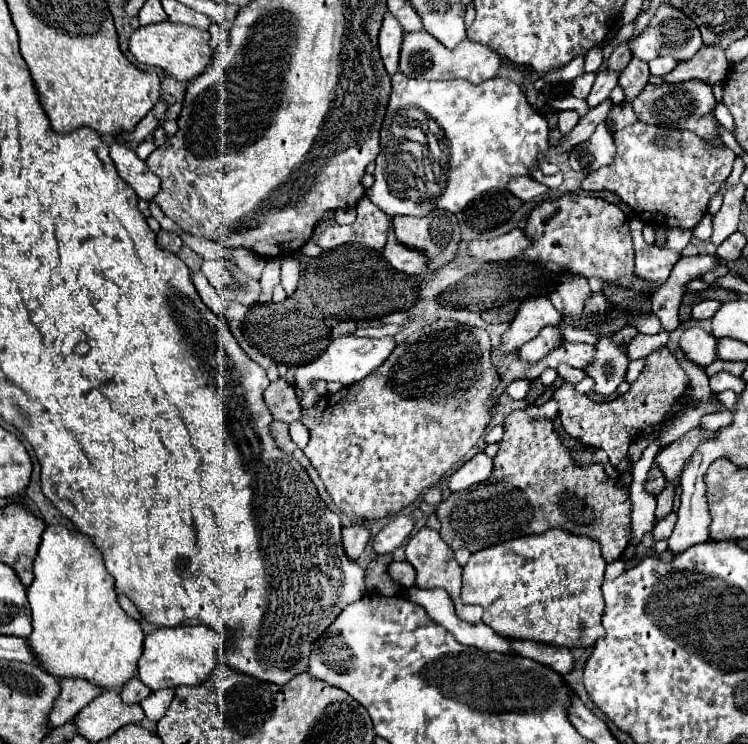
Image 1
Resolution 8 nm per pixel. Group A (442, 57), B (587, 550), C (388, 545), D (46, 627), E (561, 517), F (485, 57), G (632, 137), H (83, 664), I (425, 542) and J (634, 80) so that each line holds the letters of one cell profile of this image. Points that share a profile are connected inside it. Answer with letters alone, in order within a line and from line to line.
A F
B
C
D H
E
G
I
J

